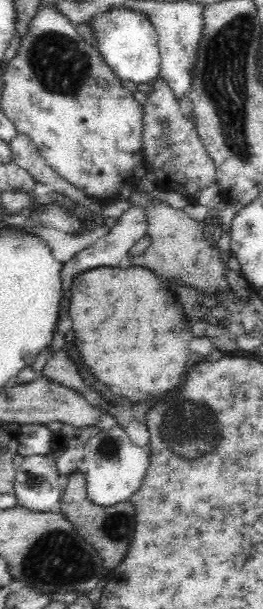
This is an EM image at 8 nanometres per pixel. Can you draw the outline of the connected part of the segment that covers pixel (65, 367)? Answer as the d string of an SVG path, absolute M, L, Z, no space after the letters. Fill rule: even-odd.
M63 349L52 354L42 370L42 376L61 386L77 391L81 395L91 390L83 381L73 359Z

